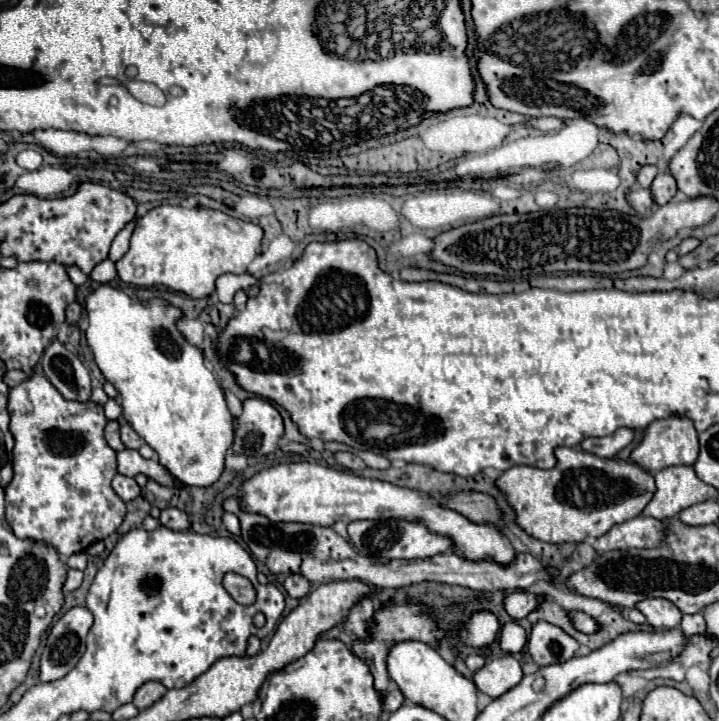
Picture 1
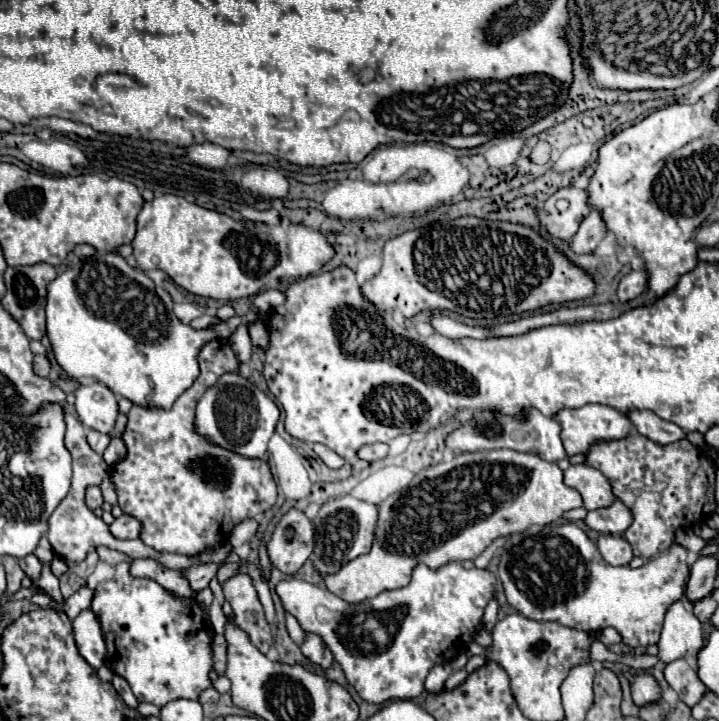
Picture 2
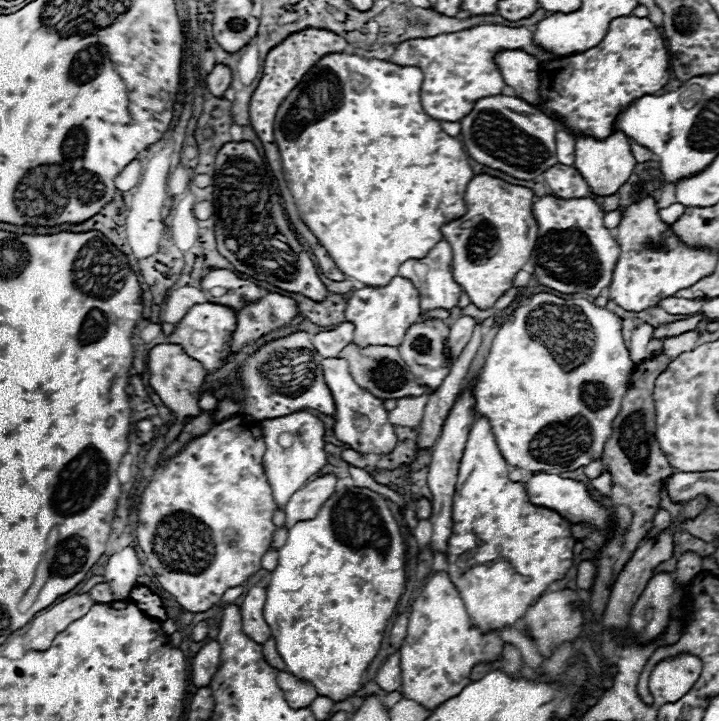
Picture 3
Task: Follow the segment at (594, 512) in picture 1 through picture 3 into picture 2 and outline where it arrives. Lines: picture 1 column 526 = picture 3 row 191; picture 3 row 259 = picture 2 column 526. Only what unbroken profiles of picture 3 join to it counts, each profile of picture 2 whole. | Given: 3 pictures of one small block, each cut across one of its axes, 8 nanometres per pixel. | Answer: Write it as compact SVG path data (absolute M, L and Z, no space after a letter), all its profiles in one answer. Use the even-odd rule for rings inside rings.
M490 450L490 452L464 452L450 462L440 462L414 476L410 488L402 494L388 496L380 506L380 520L376 528L376 540L368 554L346 562L336 574L326 574L322 580L332 594L338 594L348 604L358 604L366 598L378 596L384 590L396 590L408 586L412 570L418 564L426 564L432 570L446 566L448 562L474 560L484 548L488 548L500 536L512 536L538 524L546 526L562 518L572 508L582 508L582 496L574 488L564 484L564 472L554 462L546 462L536 454L516 450Z

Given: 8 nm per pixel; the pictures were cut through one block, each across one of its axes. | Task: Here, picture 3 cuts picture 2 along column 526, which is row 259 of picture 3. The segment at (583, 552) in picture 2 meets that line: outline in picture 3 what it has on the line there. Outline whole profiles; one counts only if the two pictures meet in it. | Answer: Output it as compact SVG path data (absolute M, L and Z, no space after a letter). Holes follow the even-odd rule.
M542 196L532 204L532 214L538 222L536 248L526 264L542 286L564 294L584 294L598 298L612 282L612 272L620 256L620 244L604 226L604 210L592 198L556 198Z

